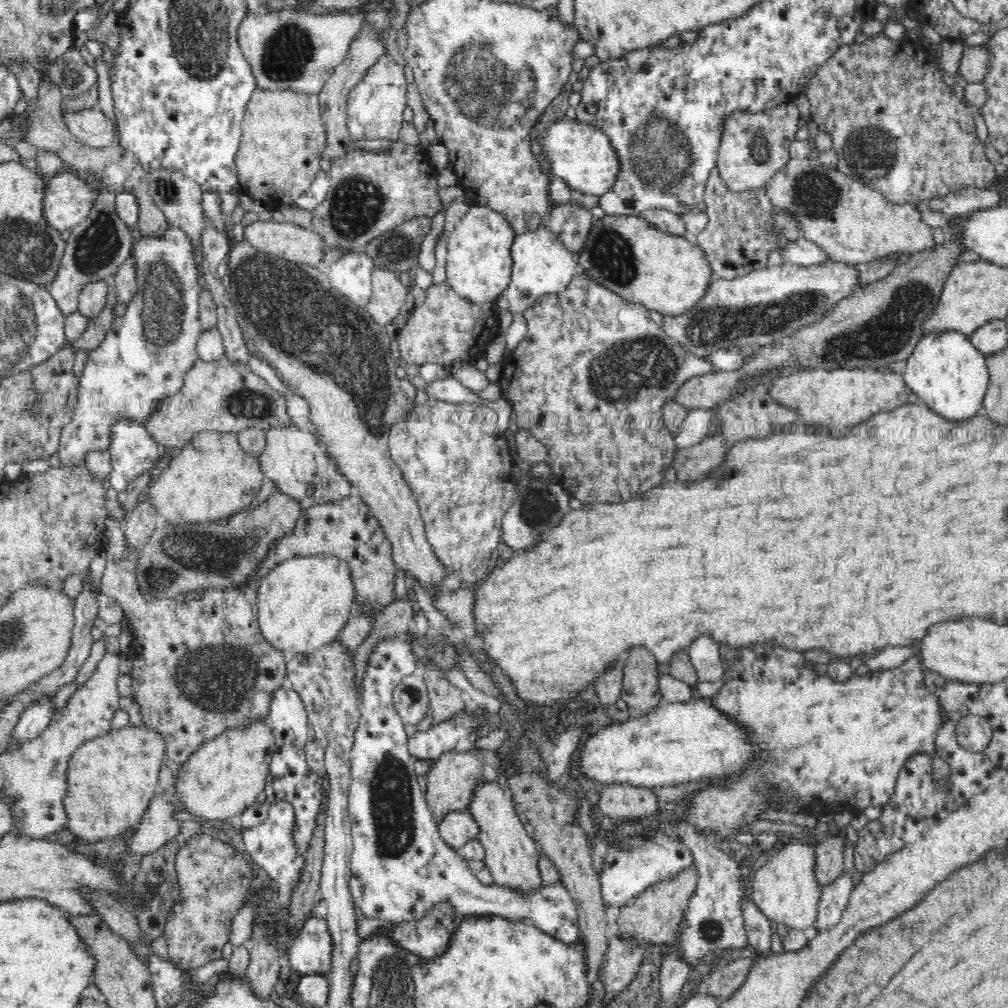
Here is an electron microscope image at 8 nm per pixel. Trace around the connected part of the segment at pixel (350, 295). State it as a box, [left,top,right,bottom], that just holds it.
[325,251,374,308]

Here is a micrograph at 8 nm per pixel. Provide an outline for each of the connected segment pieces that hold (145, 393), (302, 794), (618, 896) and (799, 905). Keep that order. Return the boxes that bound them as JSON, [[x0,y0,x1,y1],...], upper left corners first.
[[57,224,202,467],[241,682,323,854],[596,820,693,909],[749,837,823,930]]

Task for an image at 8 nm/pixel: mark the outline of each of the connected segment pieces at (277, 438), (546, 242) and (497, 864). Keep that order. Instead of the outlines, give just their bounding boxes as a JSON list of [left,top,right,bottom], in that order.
[[259,426,354,514],[505,224,580,313],[466,777,542,891]]

